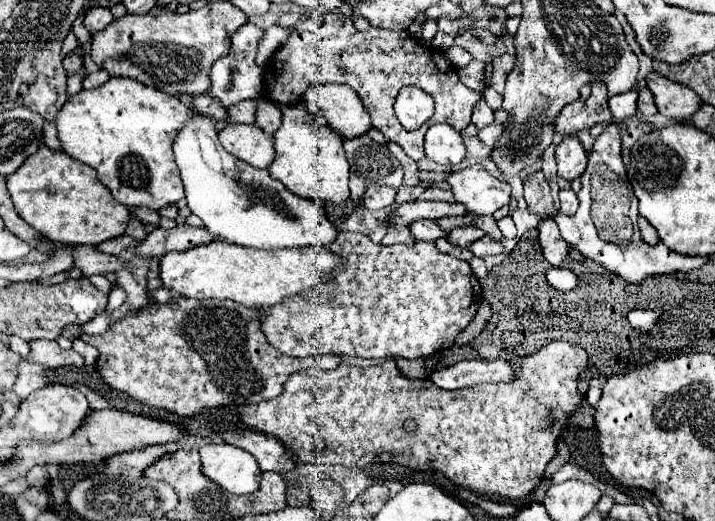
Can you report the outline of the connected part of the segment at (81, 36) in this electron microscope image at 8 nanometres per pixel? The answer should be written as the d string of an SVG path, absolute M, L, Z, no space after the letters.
M83 12L77 16L77 20L75 20L75 24L73 24L73 32L75 32L75 36L77 36L77 40L79 40L79 44L83 44L83 42L89 42L89 38L91 38L91 34L87 32L87 28L83 26Z

